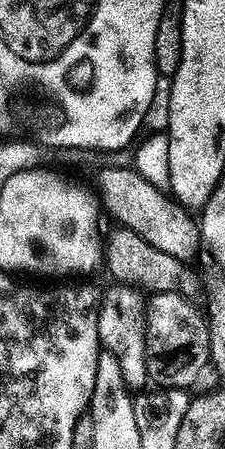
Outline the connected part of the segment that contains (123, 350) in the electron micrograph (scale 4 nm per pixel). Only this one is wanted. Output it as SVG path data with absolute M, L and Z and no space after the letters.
M110 284L100 294L98 304L98 340L105 353L116 356L120 372L126 385L131 388L145 387L146 373L146 304L148 298L142 290L133 285Z

